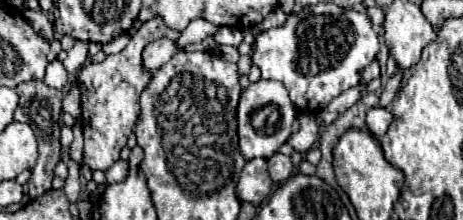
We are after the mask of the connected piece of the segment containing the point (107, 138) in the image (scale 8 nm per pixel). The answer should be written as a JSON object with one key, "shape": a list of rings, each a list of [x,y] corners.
{"shape":[[[155,17],[139,27],[121,53],[107,55],[101,63],[85,63],[81,67],[77,77],[81,87],[81,123],[85,137],[81,167],[89,167],[91,171],[107,171],[115,161],[119,161],[119,151],[127,145],[129,133],[137,121],[139,95],[151,81],[151,73],[141,69],[141,49],[155,39],[163,39],[165,35],[175,35],[175,31],[165,29],[165,23]]]}

